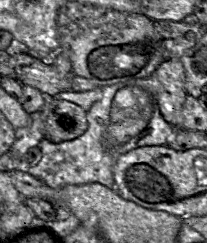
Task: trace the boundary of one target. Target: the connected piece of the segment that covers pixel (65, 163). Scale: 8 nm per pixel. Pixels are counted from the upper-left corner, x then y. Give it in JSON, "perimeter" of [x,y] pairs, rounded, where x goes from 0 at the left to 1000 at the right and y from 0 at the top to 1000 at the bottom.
{"perimeter":[[[744,305],[512,354],[493,374],[488,407],[420,461],[425,527],[406,551],[295,588],[208,568],[179,597],[203,630],[193,663],[121,708],[251,774],[483,753],[556,778],[546,691],[585,638],[667,605],[812,597],[855,527],[821,514],[773,461],[763,337]]]}

